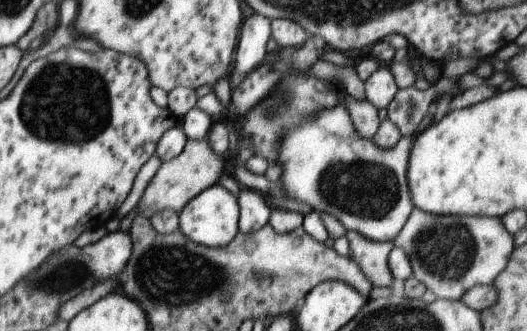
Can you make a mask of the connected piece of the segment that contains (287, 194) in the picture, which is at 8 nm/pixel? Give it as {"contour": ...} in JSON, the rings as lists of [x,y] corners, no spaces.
{"contour":[[[339,102],[334,108],[324,108],[309,119],[302,120],[294,128],[286,128],[286,131],[280,134],[280,150],[275,163],[281,168],[278,181],[282,185],[284,198],[304,202],[310,206],[311,211],[335,216],[346,231],[358,232],[372,242],[392,243],[414,207],[406,180],[413,140],[408,136],[400,136],[392,148],[382,150],[373,141],[356,134],[354,127],[349,110]]]}

